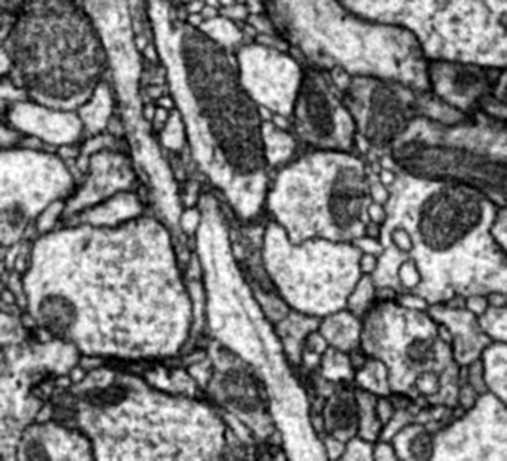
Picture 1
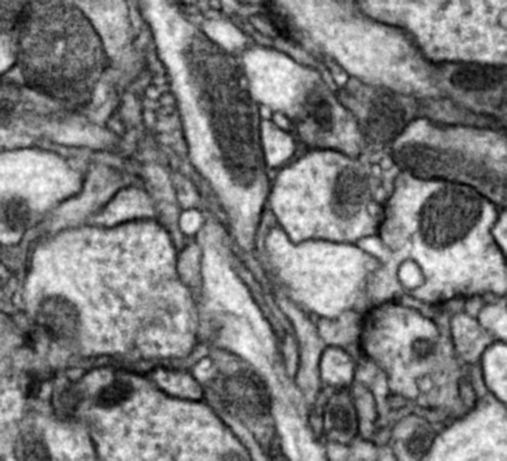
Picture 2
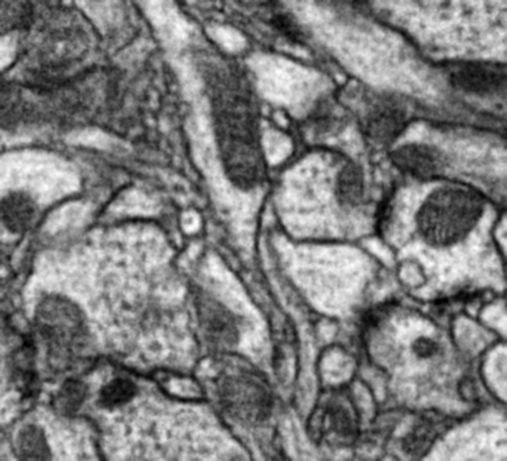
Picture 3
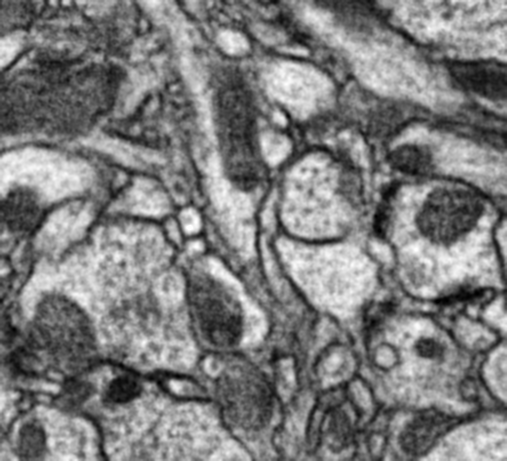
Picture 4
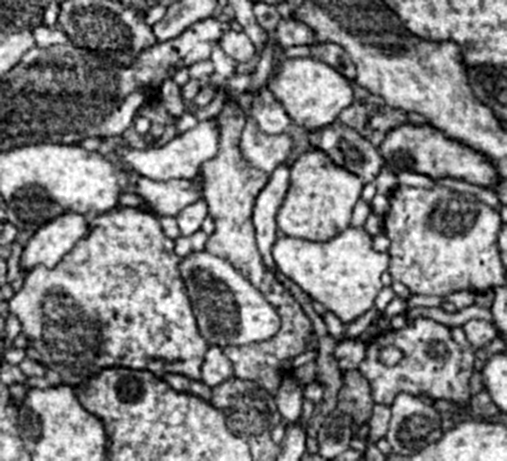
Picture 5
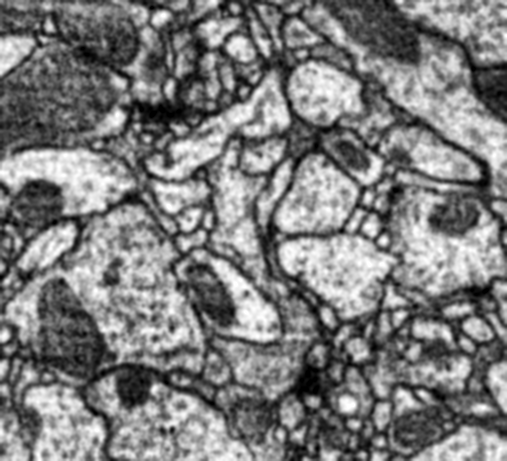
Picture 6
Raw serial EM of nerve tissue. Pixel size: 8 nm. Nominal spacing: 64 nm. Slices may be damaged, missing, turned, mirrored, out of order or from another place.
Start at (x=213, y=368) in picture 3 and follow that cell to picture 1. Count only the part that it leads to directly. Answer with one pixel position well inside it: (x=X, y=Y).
(x=202, y=371)

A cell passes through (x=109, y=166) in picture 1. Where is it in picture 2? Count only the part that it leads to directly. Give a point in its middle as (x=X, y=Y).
(x=101, y=184)

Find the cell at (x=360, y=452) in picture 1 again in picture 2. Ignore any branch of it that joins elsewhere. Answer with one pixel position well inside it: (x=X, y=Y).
(x=363, y=452)

